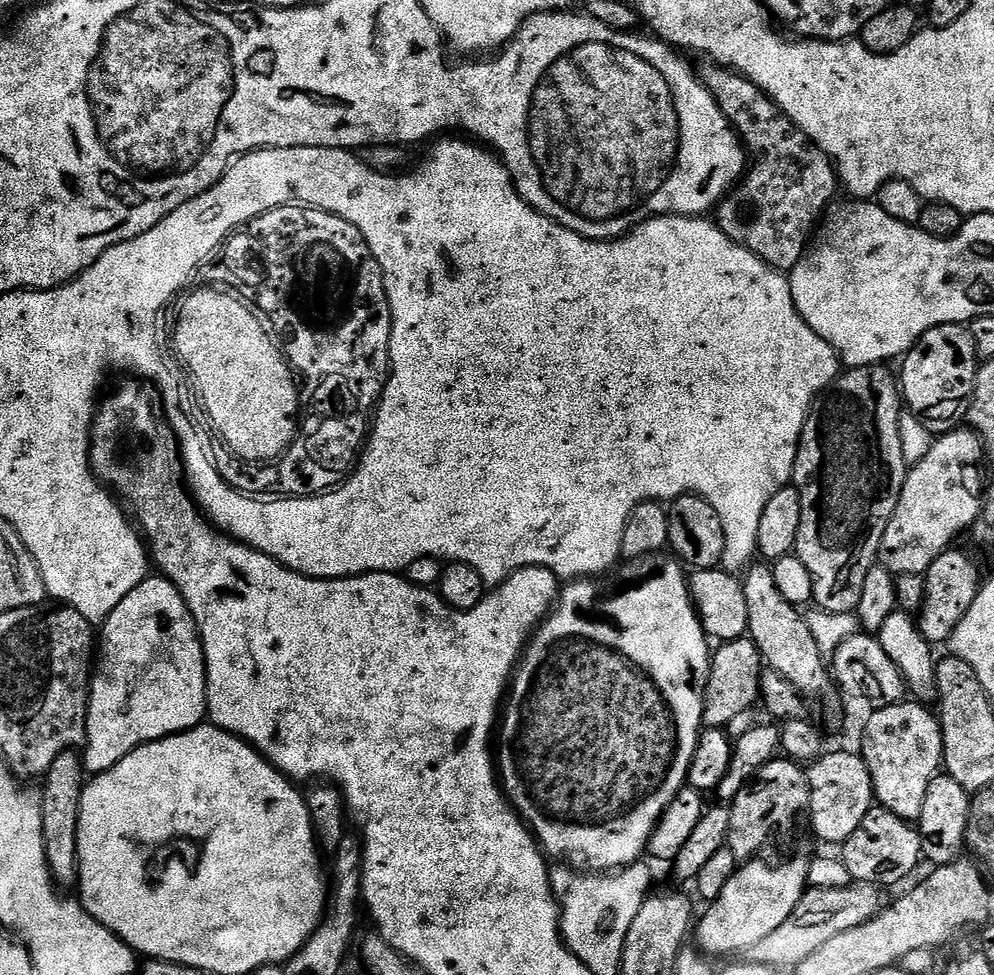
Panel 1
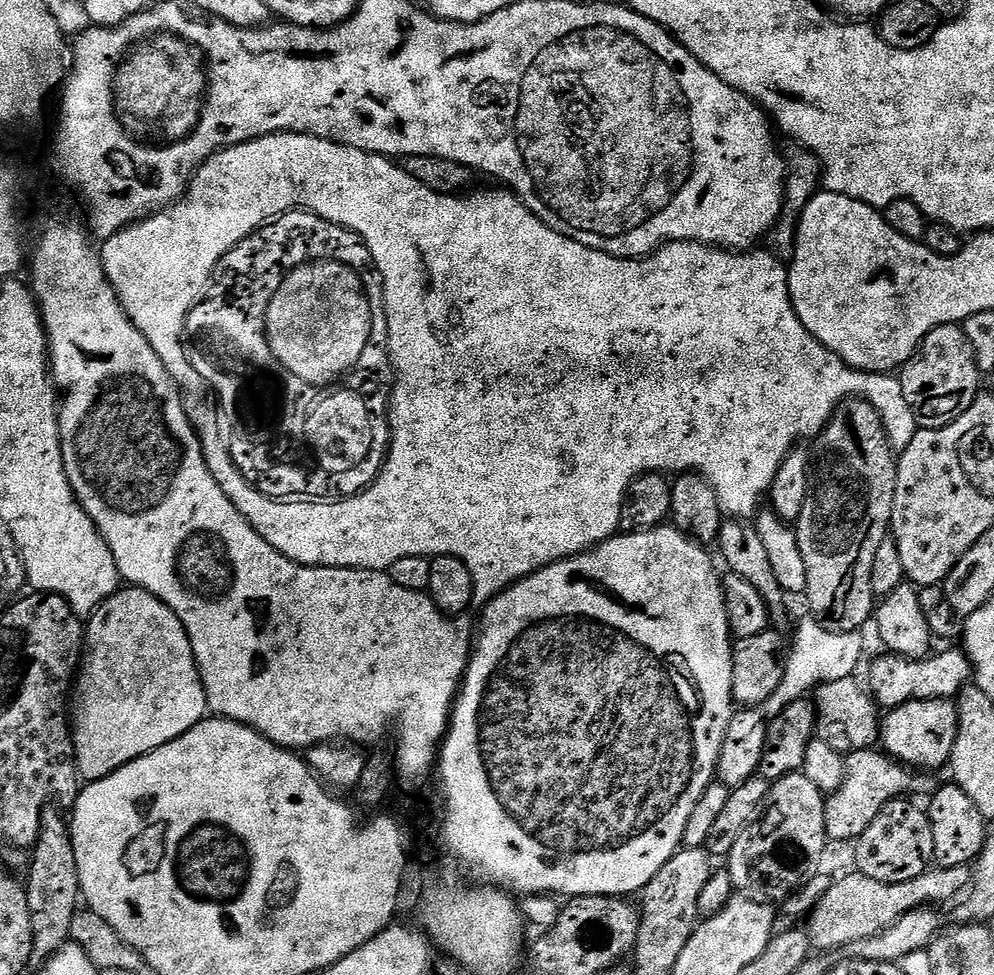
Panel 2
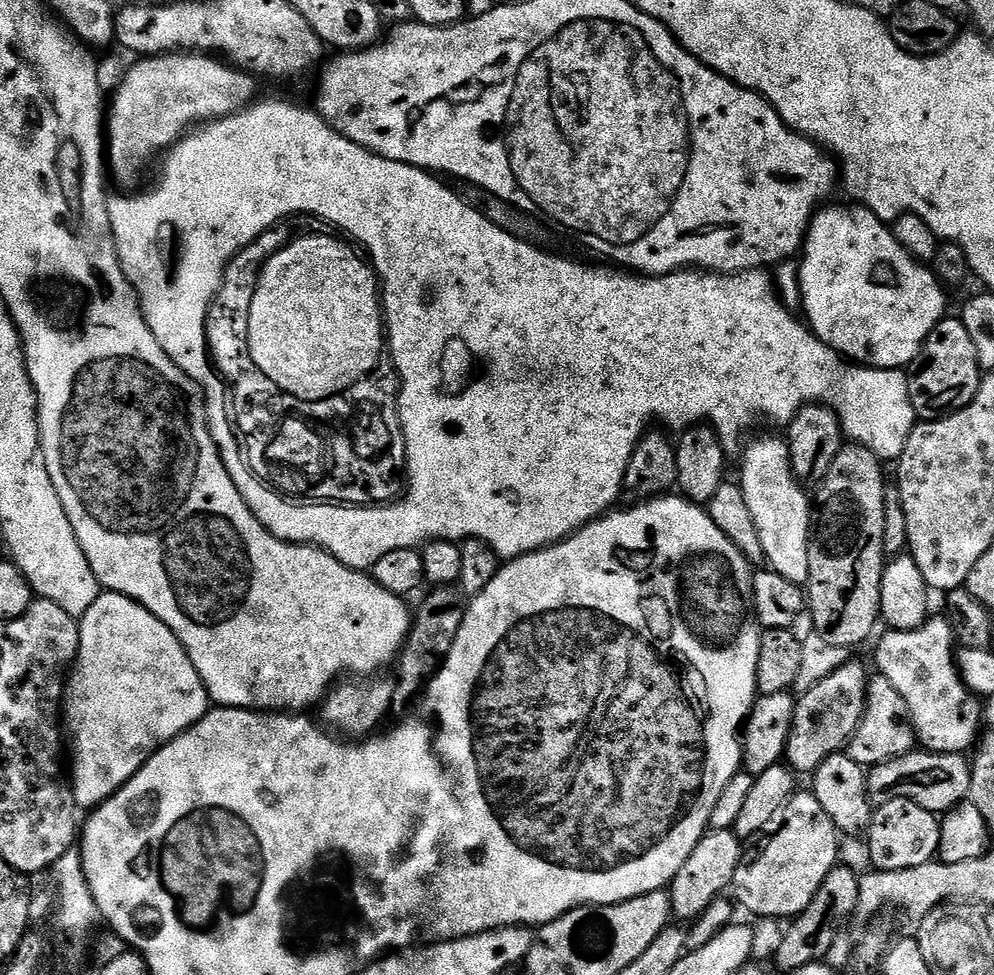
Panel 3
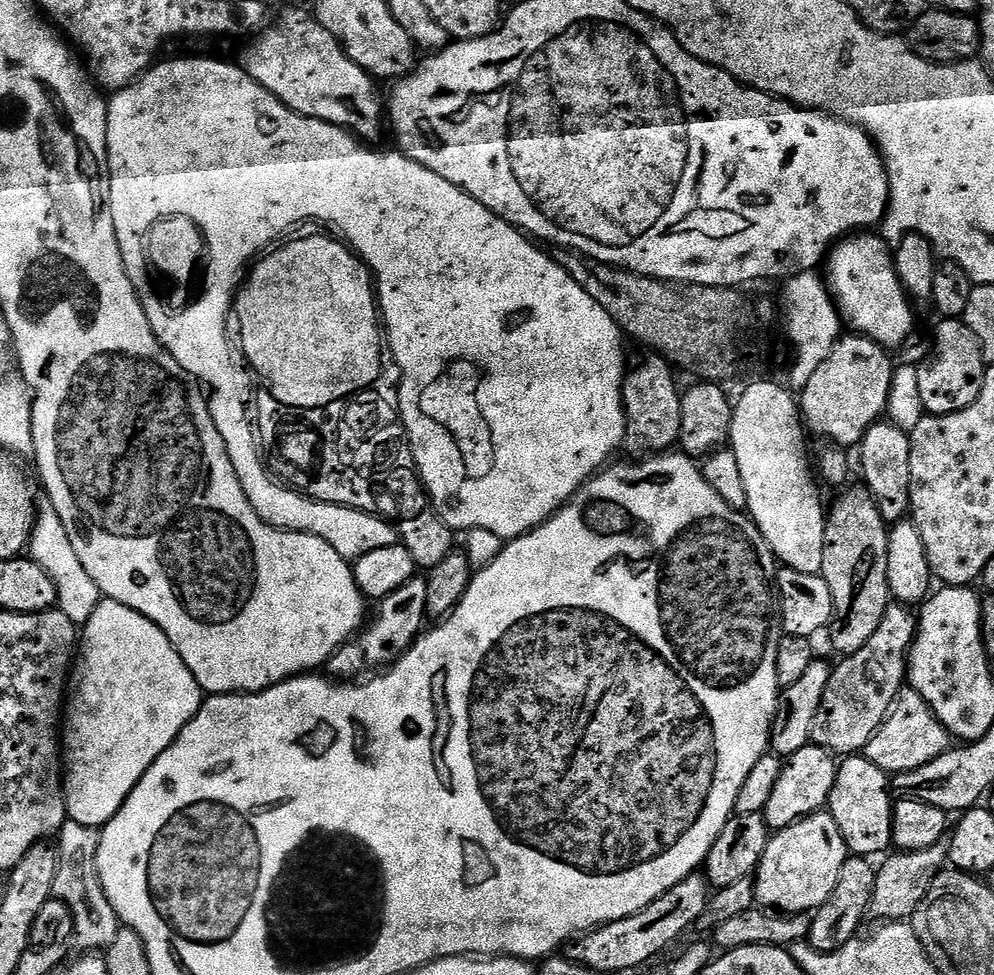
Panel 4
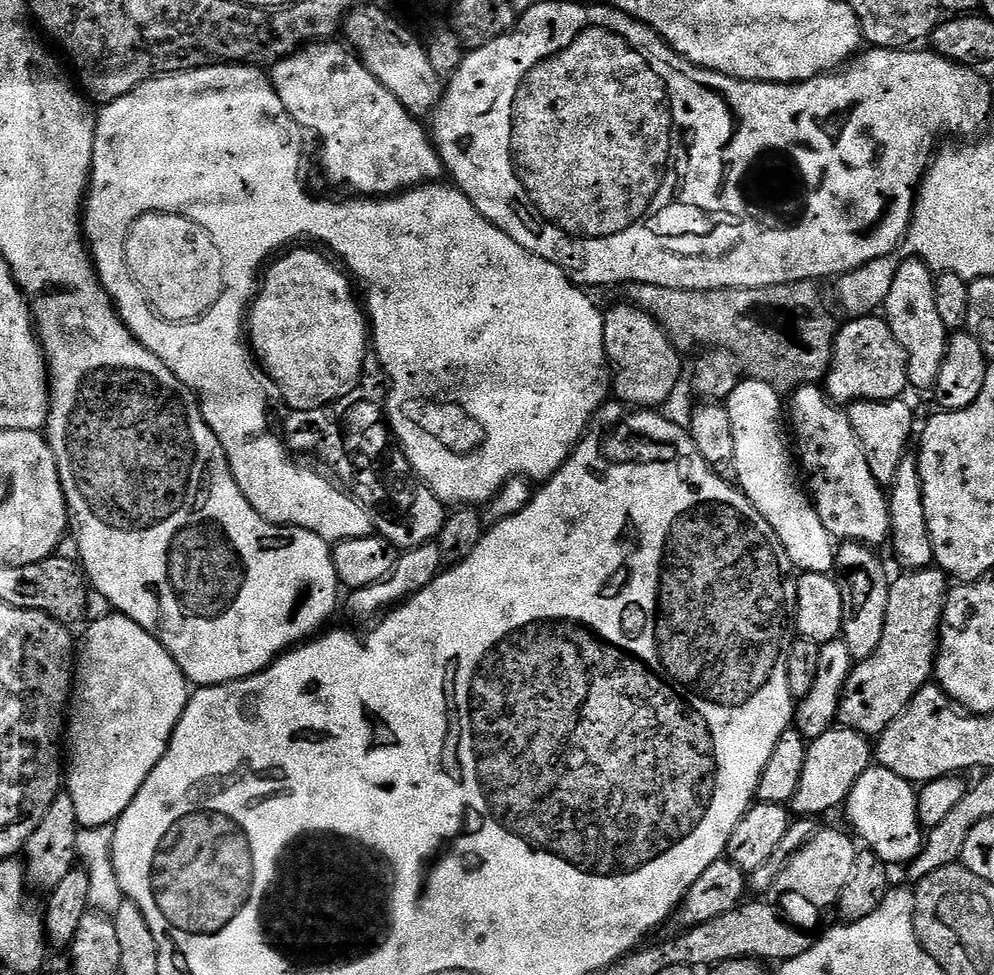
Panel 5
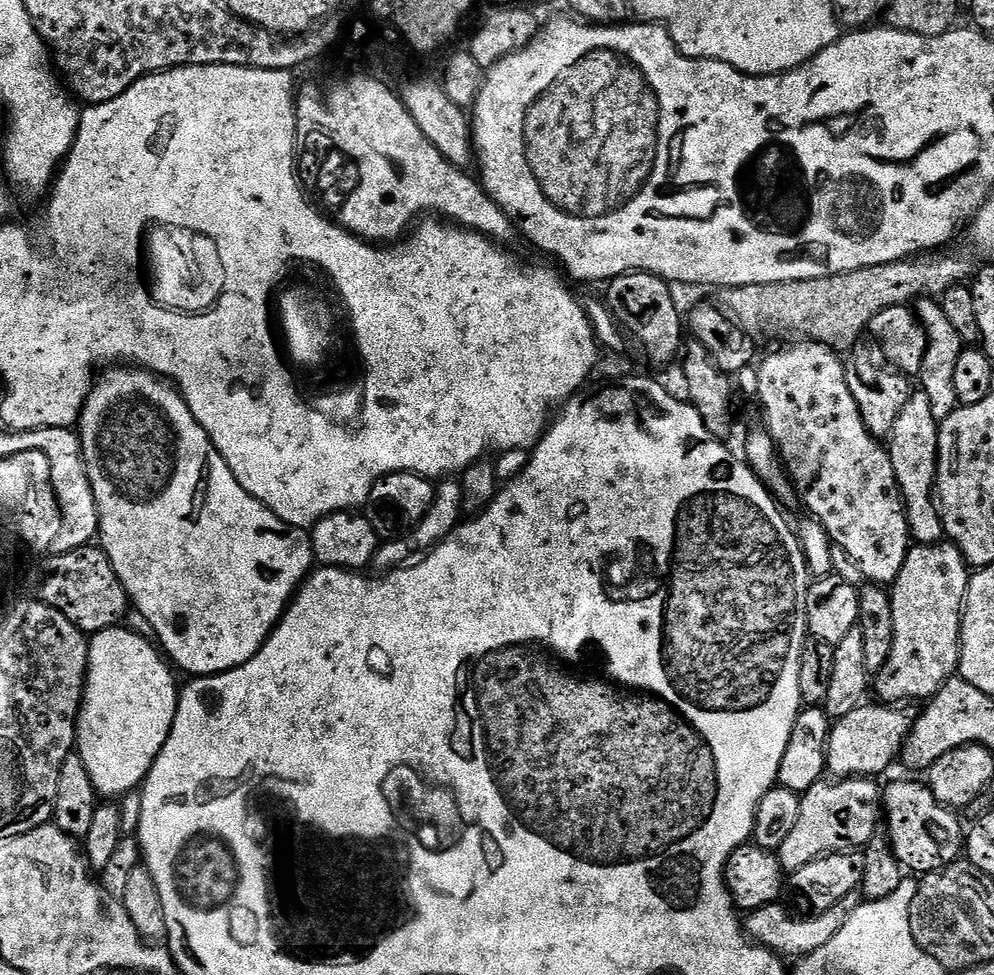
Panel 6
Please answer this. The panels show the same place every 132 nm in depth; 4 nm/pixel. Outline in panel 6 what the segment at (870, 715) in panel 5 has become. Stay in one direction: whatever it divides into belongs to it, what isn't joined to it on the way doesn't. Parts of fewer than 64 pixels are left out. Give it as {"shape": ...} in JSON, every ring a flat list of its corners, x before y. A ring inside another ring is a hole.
{"shape":[[951,542,916,544,909,547,906,562,895,584,890,588,894,634,890,658,874,676,874,696,877,701,893,706,903,705,904,700,927,701,942,687,949,676,957,675,960,666,960,617,964,611,964,596,968,593,970,566]]}

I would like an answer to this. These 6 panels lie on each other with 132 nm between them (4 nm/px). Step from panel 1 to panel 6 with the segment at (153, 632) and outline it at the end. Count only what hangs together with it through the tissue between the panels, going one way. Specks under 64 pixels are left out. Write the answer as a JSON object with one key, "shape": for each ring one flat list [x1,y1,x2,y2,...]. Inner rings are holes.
{"shape":[[128,626,107,628,95,633,88,641,88,675,80,716,76,719,75,751,86,766,86,774,90,774,90,782,94,782,97,793,104,798,123,798,143,785,176,717,178,684,176,688,169,665,148,643,145,637,132,632]]}

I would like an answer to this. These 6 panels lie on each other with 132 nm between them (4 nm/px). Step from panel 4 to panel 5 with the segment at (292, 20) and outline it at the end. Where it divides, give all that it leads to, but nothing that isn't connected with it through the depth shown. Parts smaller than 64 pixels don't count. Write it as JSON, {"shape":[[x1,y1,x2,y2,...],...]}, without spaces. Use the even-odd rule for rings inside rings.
{"shape":[[317,42,308,45,307,48,300,49,293,56,288,56,285,60,280,60,271,67,270,79,275,87,275,92,282,100,282,106,286,106,286,110,300,123,301,129,305,133,313,132,316,136,328,140,324,144,324,148,328,153,324,156,324,168,336,180,341,180,344,184,349,184,353,188,355,195,360,198,383,198,385,196,394,196,402,192,408,191,409,188,419,188,422,184,431,184,439,181,445,175,444,164,440,160,439,154,436,152,436,145,430,139,429,133,426,131,419,119,404,109,402,102,394,94,390,94,390,90,386,90,382,86,382,82,378,82,378,78,374,78,374,74,370,74,370,70,364,68,364,63,360,61,360,57,353,54,347,47,339,48,336,42]]}

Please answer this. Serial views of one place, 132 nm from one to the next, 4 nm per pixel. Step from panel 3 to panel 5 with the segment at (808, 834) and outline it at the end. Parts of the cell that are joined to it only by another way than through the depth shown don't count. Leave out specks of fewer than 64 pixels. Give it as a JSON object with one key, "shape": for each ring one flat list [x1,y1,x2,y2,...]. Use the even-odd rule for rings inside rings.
{"shape":[[821,827,788,859,788,865,782,870,775,891,793,892,816,908,831,909,840,896,842,886,846,886,846,881,850,879,850,874,854,870,858,844,847,831,844,833,836,828,823,828]]}

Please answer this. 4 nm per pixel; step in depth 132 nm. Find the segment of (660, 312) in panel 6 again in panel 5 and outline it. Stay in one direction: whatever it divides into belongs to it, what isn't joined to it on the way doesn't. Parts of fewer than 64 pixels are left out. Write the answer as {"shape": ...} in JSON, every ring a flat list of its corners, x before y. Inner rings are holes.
{"shape":[[621,302,603,313,602,338,614,377,614,396,636,410,660,410,680,384,681,353,670,342,662,326,638,306]]}

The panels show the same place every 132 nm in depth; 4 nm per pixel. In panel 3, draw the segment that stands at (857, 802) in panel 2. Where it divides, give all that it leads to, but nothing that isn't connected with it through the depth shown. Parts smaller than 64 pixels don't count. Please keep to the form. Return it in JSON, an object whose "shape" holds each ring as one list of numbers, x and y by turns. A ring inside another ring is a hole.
{"shape":[[913,750,905,756,871,765,867,774,868,797,876,806,894,802,894,798,910,798,910,802,918,802,926,810,943,814,965,803,972,790,972,765,964,754]]}

